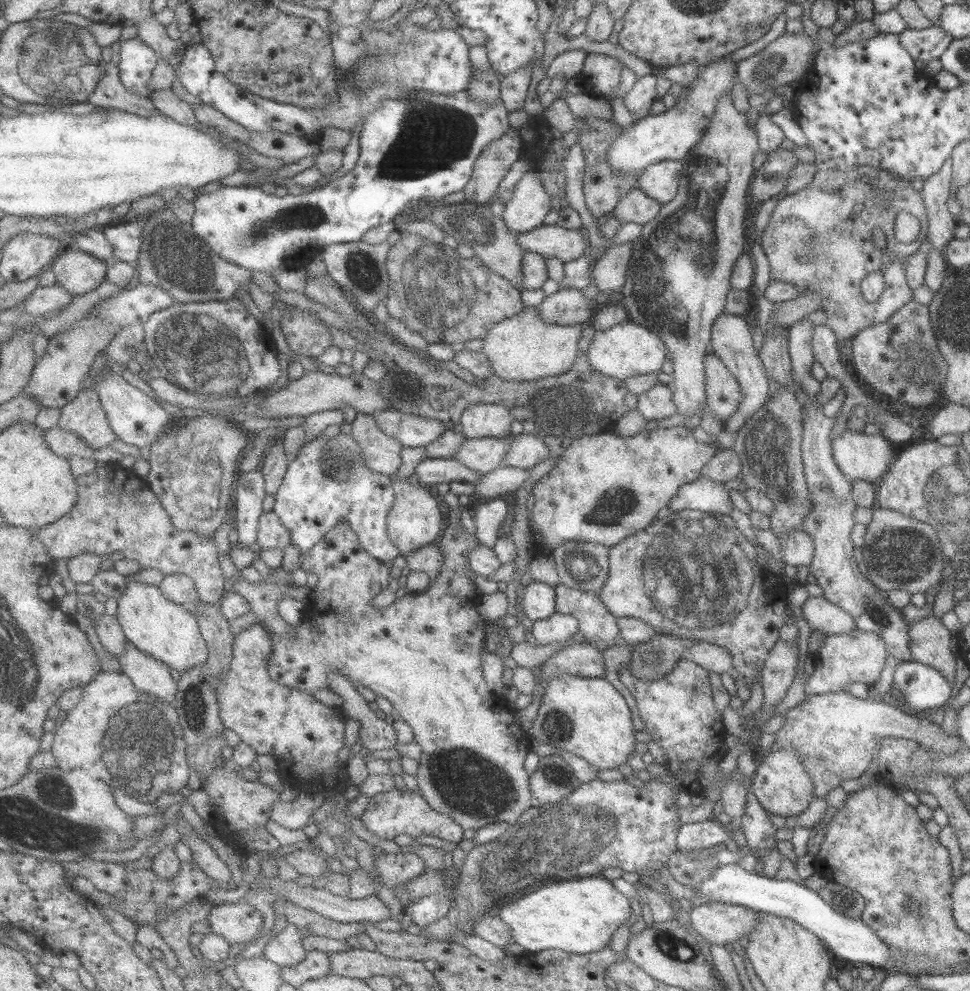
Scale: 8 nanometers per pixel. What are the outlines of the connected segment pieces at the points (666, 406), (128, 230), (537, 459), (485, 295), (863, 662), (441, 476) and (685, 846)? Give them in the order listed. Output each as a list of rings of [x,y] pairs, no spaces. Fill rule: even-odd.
[[[656,382],[645,393],[637,395],[636,409],[643,418],[659,421],[676,412],[676,406],[671,400],[671,387]]]
[[[142,222],[109,226],[103,231],[115,247],[115,261],[125,261],[136,266],[143,248]]]
[[[522,432],[515,435],[505,464],[517,468],[531,469],[550,457],[550,448],[536,434]]]
[[[474,255],[470,259],[465,259],[465,270],[471,274],[475,282],[475,290],[477,290],[471,312],[467,314],[469,316],[469,340],[487,338],[497,323],[513,315],[519,315],[525,310],[521,288],[517,288],[507,277],[489,268],[481,257]]]
[[[855,629],[847,634],[827,635],[823,646],[814,654],[813,672],[804,682],[804,691],[807,695],[820,695],[843,691],[844,685],[849,682],[875,683],[887,656],[887,648],[877,634]]]
[[[429,456],[417,465],[415,474],[419,482],[424,485],[465,480],[475,486],[482,479],[481,473],[471,470],[457,459],[431,458]]]
[[[708,818],[701,822],[680,824],[676,834],[676,848],[683,852],[709,848],[715,844],[724,844],[729,848],[733,846],[731,839],[727,828],[724,828],[715,819]]]

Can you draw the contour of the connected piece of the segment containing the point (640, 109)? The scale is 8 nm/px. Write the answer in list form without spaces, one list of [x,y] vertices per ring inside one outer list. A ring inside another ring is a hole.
[[[649,73],[636,77],[631,88],[622,96],[623,105],[635,120],[650,115],[649,108],[658,99],[655,82],[657,76]]]

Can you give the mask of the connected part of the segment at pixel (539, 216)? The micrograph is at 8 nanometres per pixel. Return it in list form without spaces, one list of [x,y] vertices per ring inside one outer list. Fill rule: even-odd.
[[[539,172],[527,173],[525,179],[517,186],[514,197],[505,206],[505,213],[502,218],[511,230],[518,233],[526,233],[539,228],[541,225],[545,225],[547,215],[552,209],[551,195],[545,189],[545,185],[543,185],[543,174]]]

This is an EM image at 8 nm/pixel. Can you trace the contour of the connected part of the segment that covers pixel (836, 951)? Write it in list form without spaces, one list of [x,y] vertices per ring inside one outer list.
[[[726,863],[717,868],[713,877],[706,878],[693,889],[696,896],[701,896],[705,900],[739,905],[755,912],[763,911],[770,915],[790,918],[817,936],[836,962],[849,961],[860,966],[870,965],[874,969],[881,969],[890,964],[890,948],[860,917],[851,918],[837,912],[817,892],[805,885],[787,879],[765,878],[753,872],[746,872],[737,863]]]

